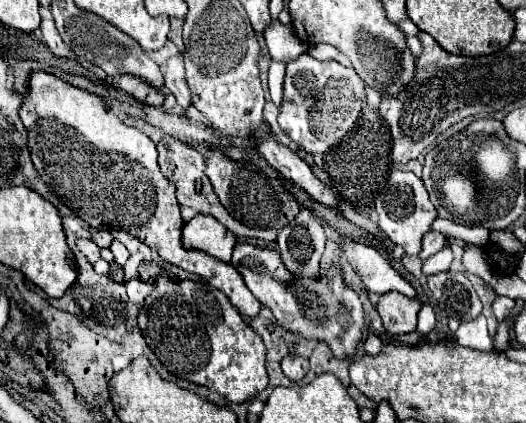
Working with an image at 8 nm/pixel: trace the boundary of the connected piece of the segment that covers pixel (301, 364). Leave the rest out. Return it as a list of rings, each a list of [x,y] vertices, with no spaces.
[[[287,356],[285,360],[281,360],[281,368],[291,380],[301,380],[309,370],[309,360],[299,356]]]

